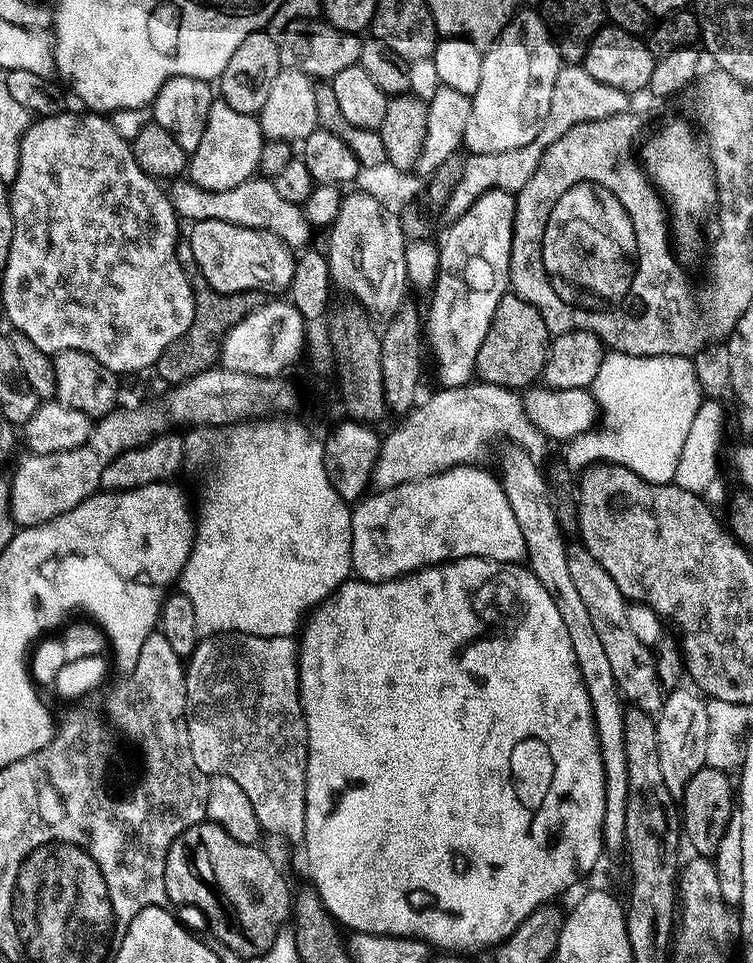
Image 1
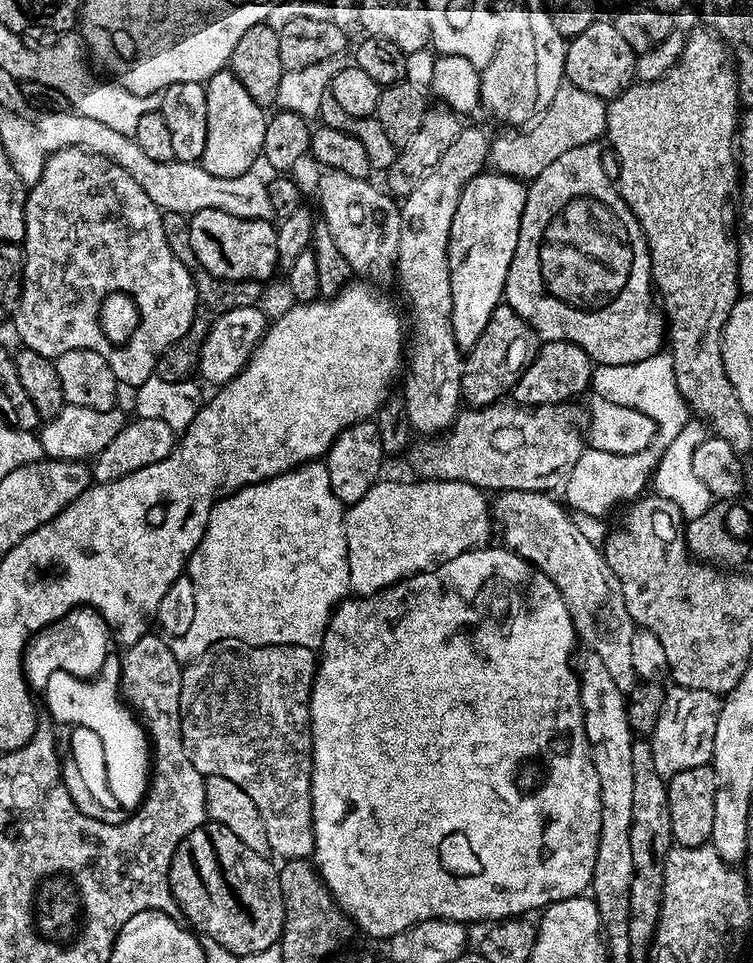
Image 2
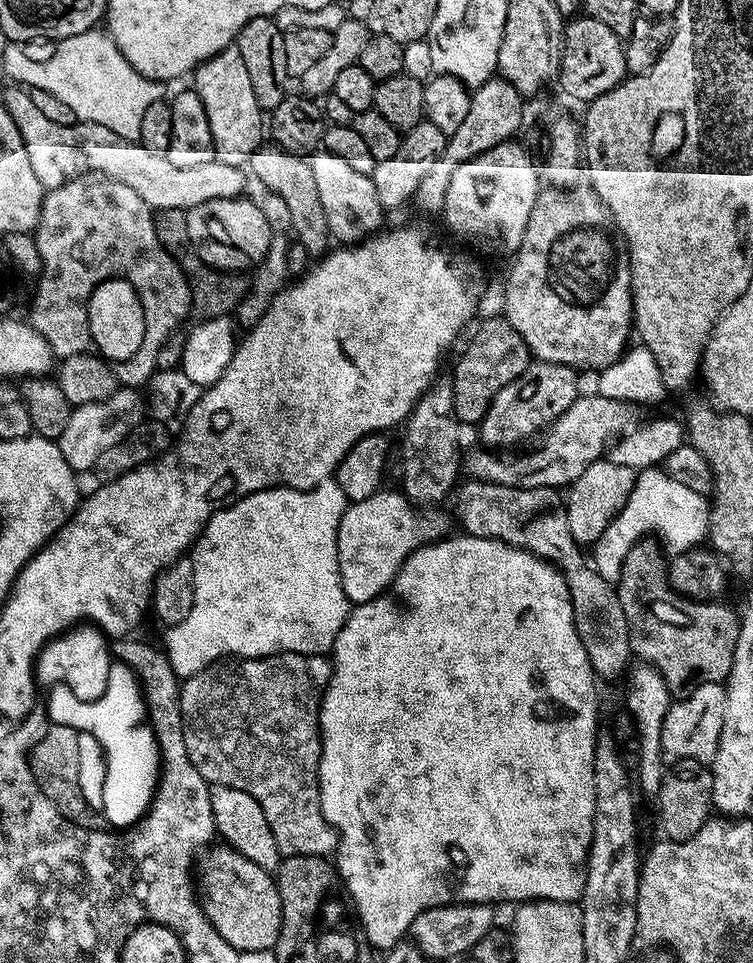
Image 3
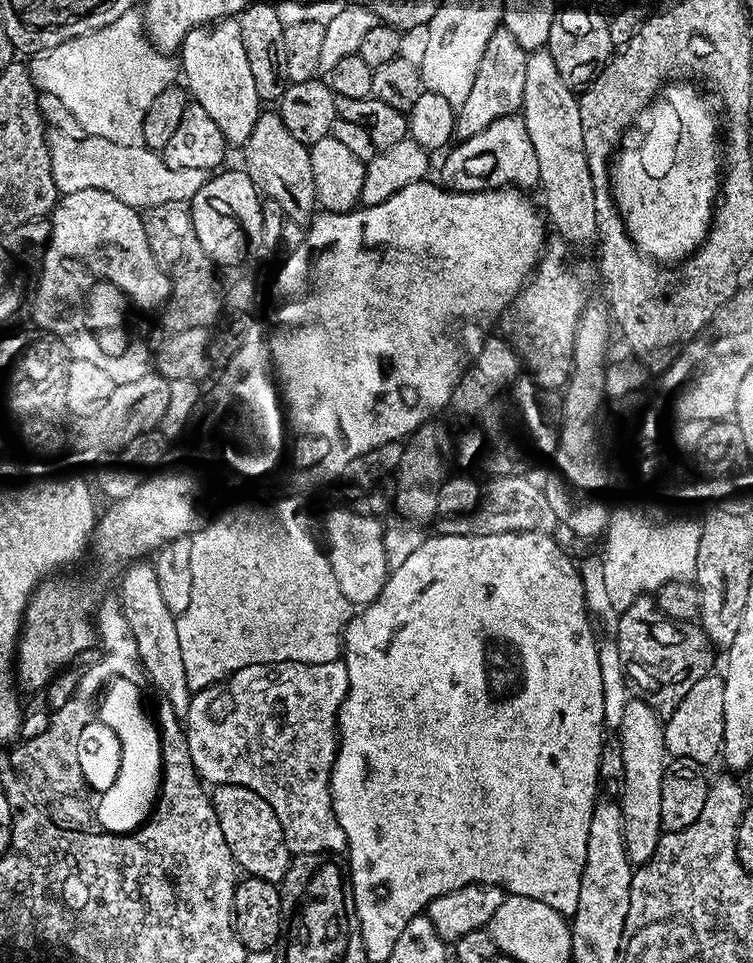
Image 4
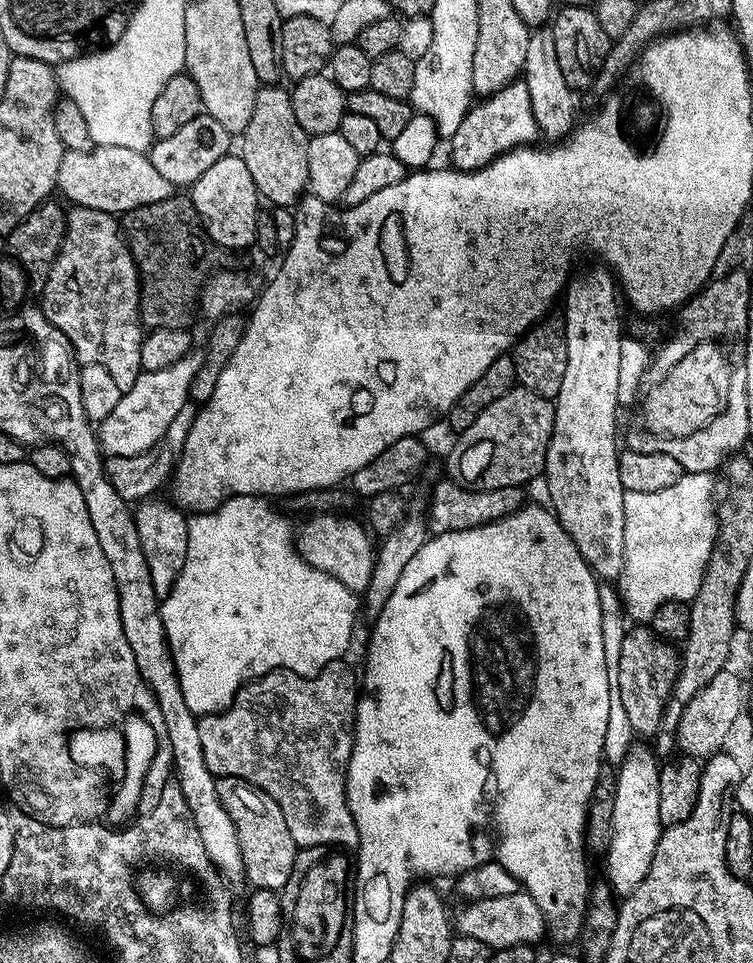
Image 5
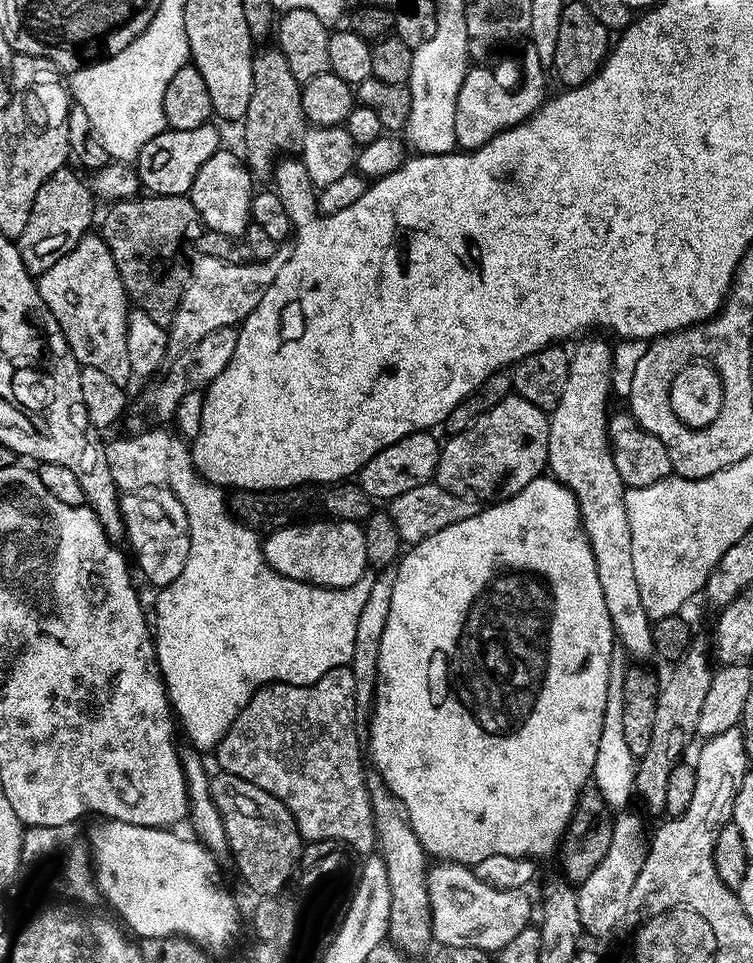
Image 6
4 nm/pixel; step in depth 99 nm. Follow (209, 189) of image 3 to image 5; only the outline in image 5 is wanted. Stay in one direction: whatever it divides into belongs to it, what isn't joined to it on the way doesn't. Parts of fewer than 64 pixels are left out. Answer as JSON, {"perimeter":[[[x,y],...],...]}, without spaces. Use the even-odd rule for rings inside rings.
{"perimeter":[[[93,146],[88,152],[65,151],[62,166],[58,166],[56,186],[59,195],[64,195],[63,199],[69,205],[113,214],[125,214],[136,207],[161,202],[174,194],[174,186],[170,182],[166,182],[166,178],[162,178],[162,174],[158,174],[158,170],[154,170],[147,154],[138,150],[125,150],[122,146]]]}

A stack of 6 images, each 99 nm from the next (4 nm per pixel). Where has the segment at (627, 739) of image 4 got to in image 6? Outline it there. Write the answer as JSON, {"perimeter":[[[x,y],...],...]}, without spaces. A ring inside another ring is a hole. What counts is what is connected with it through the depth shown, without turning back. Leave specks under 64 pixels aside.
{"perimeter":[[[632,810],[617,813],[613,819],[612,839],[606,856],[590,876],[579,883],[576,891],[580,927],[587,935],[606,936],[623,923],[630,893],[645,865],[647,845],[647,837],[642,836],[641,818]]]}

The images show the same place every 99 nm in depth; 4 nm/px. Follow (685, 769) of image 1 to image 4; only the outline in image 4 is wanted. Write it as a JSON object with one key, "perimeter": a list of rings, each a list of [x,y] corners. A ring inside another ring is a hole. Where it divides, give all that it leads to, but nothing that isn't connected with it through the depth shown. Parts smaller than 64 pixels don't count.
{"perimeter":[[[712,672],[702,678],[679,703],[678,710],[672,712],[665,721],[665,746],[674,759],[686,758],[702,764],[719,757],[724,743],[725,732],[725,682],[723,675]]]}

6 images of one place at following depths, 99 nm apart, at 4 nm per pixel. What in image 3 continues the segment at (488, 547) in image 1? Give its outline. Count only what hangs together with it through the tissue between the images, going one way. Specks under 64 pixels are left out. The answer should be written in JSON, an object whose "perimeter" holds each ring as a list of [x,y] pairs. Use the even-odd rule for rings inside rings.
{"perimeter":[[[381,490],[370,498],[349,503],[338,526],[338,566],[342,574],[342,586],[346,590],[346,598],[349,602],[353,605],[365,604],[375,596],[379,596],[385,588],[390,587],[393,578],[399,574],[400,567],[404,565],[404,560],[411,552],[416,552],[425,544],[441,539],[449,531],[447,518],[439,516],[436,510],[429,511],[432,512],[429,516],[423,516],[420,512],[423,511],[414,506],[400,490],[396,492]]]}

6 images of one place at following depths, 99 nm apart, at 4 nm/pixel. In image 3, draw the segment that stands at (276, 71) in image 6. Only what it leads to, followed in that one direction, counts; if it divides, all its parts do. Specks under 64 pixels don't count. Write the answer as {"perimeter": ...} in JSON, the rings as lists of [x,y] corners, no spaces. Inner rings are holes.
{"perimeter":[[[261,146],[252,156],[250,172],[257,175],[268,190],[278,194],[287,203],[293,223],[290,232],[295,243],[304,247],[309,257],[323,257],[330,248],[330,233],[326,222],[326,210],[322,210],[322,201],[318,198],[314,170],[310,170],[308,160],[275,146]]]}

